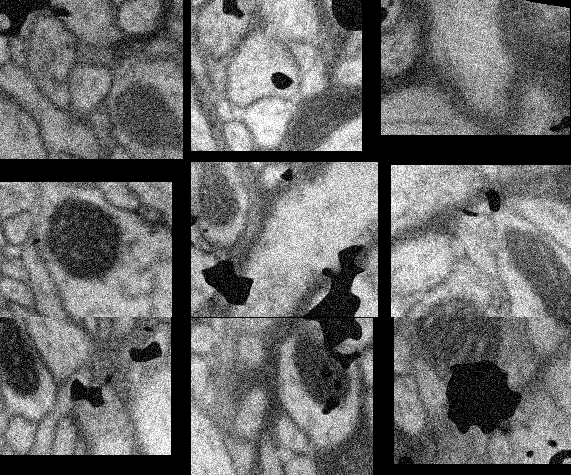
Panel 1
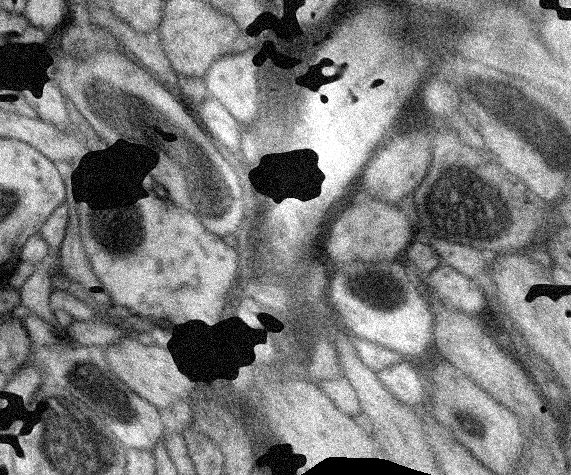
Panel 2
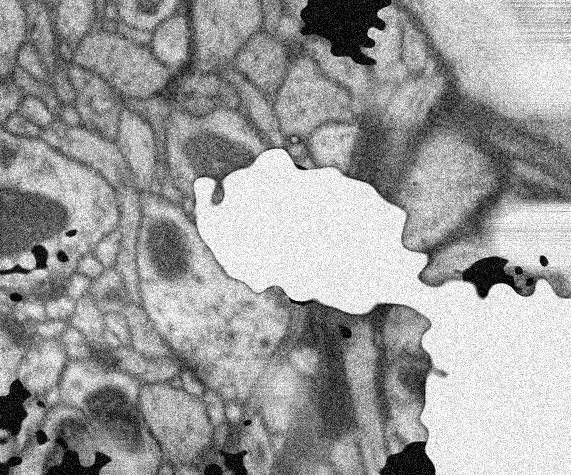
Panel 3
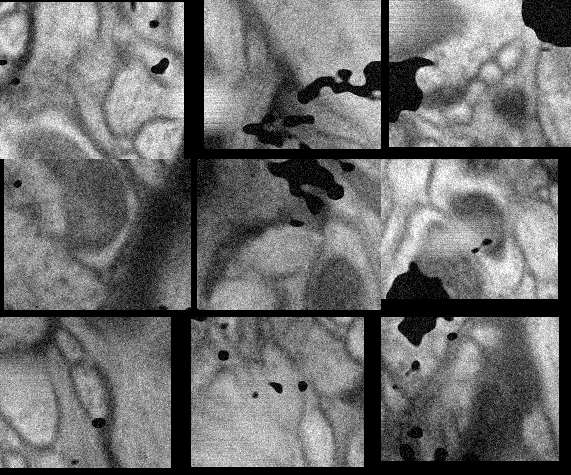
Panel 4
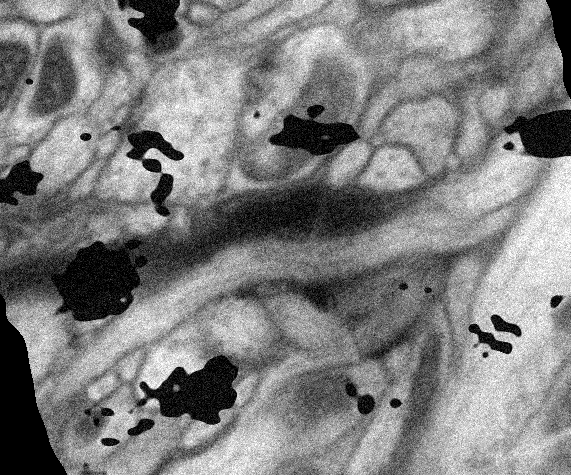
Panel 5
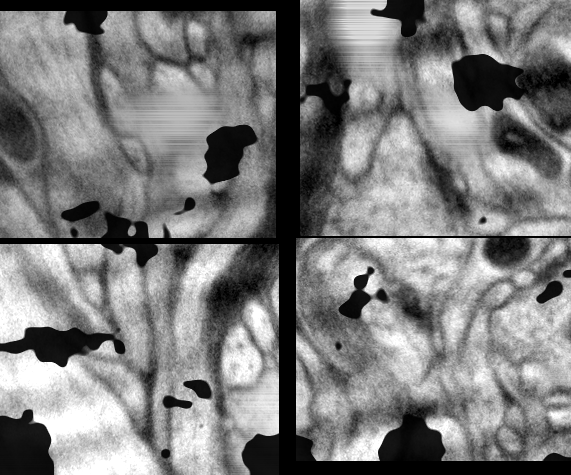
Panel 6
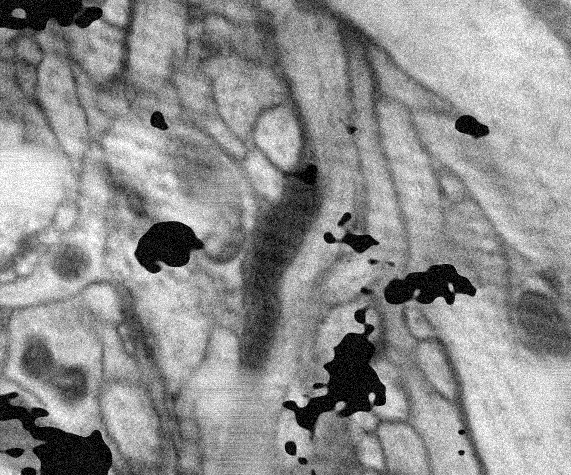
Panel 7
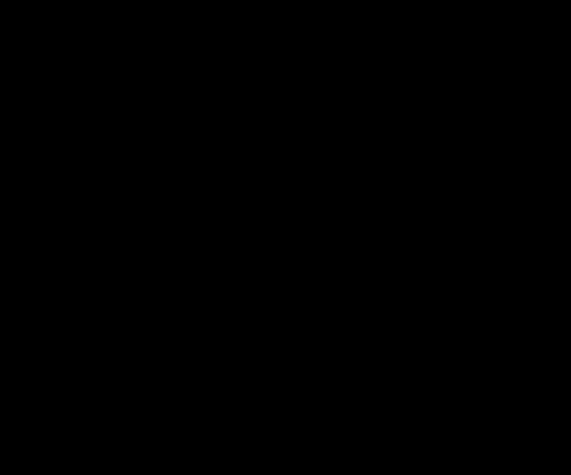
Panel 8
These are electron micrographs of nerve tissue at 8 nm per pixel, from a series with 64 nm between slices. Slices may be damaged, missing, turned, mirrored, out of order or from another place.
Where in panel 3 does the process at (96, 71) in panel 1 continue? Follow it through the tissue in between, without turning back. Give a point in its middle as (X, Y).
(136, 138)

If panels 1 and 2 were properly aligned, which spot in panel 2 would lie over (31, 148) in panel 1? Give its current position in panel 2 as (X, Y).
(39, 164)

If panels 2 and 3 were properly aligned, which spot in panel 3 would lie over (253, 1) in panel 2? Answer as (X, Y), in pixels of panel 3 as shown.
(369, 74)

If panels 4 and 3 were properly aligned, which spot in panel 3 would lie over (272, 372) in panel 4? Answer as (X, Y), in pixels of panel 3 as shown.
(81, 90)

